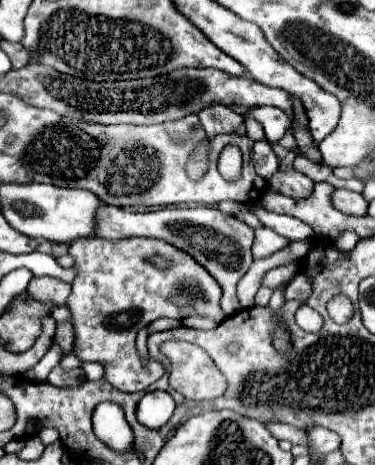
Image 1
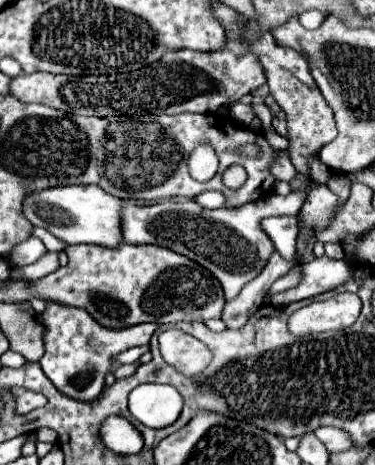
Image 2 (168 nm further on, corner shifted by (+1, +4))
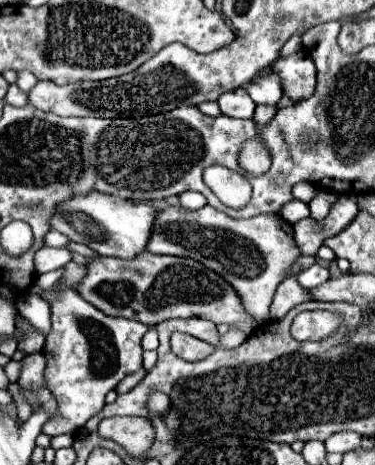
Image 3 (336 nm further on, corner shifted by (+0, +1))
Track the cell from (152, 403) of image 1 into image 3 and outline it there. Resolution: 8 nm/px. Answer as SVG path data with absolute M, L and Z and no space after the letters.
M150 393L148 395L148 401L146 401L146 409L150 415L154 417L166 417L170 413L170 399L166 393Z

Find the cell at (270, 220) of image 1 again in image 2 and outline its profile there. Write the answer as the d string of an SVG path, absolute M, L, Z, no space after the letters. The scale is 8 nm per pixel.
M201 192L195 196L195 202L203 208L221 208L225 204L225 198L221 192Z

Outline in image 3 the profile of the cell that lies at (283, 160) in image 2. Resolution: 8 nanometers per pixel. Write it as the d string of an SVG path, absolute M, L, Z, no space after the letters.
M300 181L292 187L292 195L304 203L310 203L310 199L316 195L316 187L310 185L308 181Z

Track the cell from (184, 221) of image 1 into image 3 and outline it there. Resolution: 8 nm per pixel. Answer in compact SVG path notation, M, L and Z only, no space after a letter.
M210 205L198 211L176 207L158 211L146 251L190 257L216 271L234 287L246 313L250 313L258 323L270 319L268 307L272 303L274 291L284 279L284 273L300 255L294 245L292 225L286 225L286 221L282 221L282 217L276 213L262 213L252 219L232 219Z

